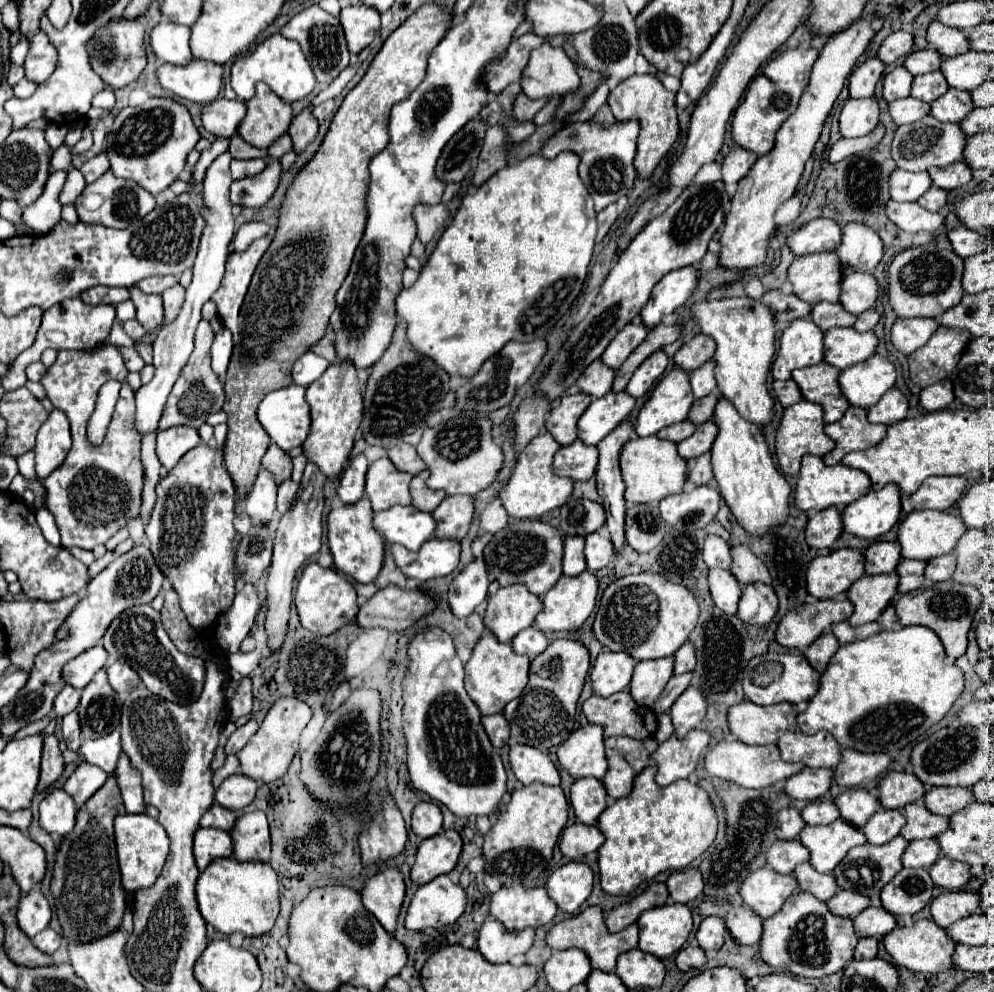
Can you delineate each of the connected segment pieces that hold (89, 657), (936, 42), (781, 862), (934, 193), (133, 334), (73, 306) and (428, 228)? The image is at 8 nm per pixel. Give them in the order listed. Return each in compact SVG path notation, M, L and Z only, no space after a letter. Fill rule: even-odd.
M96 645L94 649L88 649L86 653L78 655L76 659L70 659L62 669L64 681L76 689L84 689L88 685L88 681L96 675L96 671L104 667L106 657L108 657L108 653L104 651L104 647Z
M932 21L928 27L928 43L944 57L956 57L970 51L970 41L966 41L966 33L962 29L954 29L942 25L940 21Z
M776 841L768 849L768 865L778 873L794 873L796 865L808 859L810 851L800 841Z
M930 187L920 199L918 203L928 209L928 211L944 211L948 207L948 191L938 189L938 187Z
M134 319L134 321L128 321L128 323L122 323L122 329L124 329L124 333L132 339L132 341L136 341L136 339L142 339L142 335L146 333L144 329L142 329L142 325Z
M66 299L66 301L50 307L48 311L44 311L42 325L38 329L34 345L30 349L26 349L26 353L18 355L18 359L10 365L8 375L2 379L4 389L14 391L14 389L22 387L26 383L26 373L24 373L26 365L40 361L40 355L44 349L56 349L56 351L60 351L60 349L92 349L92 347L106 343L114 319L116 319L114 305L92 307L92 305L86 305L82 299Z
M444 203L438 205L416 205L414 207L414 221L418 225L418 239L428 243L438 229L444 227L448 221L448 207Z

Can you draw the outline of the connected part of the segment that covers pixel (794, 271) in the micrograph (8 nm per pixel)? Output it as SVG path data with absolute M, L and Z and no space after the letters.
M814 253L796 257L788 269L788 281L794 287L794 295L802 301L816 305L820 301L838 303L842 267L836 253Z

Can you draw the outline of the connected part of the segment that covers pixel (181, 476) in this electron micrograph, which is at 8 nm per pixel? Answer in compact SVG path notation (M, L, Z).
M202 445L190 449L156 485L156 495L158 499L146 525L150 551L170 585L178 591L188 623L196 629L208 627L232 603L238 581L232 555L236 489L224 467L222 451Z

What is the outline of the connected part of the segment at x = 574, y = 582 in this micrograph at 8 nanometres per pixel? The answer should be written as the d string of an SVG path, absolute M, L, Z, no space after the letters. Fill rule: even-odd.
M582 571L576 577L562 575L558 579L558 583L542 597L544 609L536 617L538 629L544 631L544 633L552 633L552 631L576 631L576 629L580 629L584 625L584 621L590 617L590 613L594 611L596 595L598 595L598 581L594 577L594 573Z

